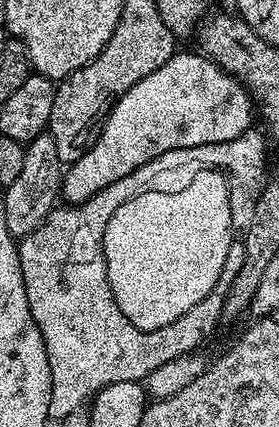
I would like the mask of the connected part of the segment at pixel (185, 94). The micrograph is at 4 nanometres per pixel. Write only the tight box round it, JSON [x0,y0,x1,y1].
[61,52,256,204]

